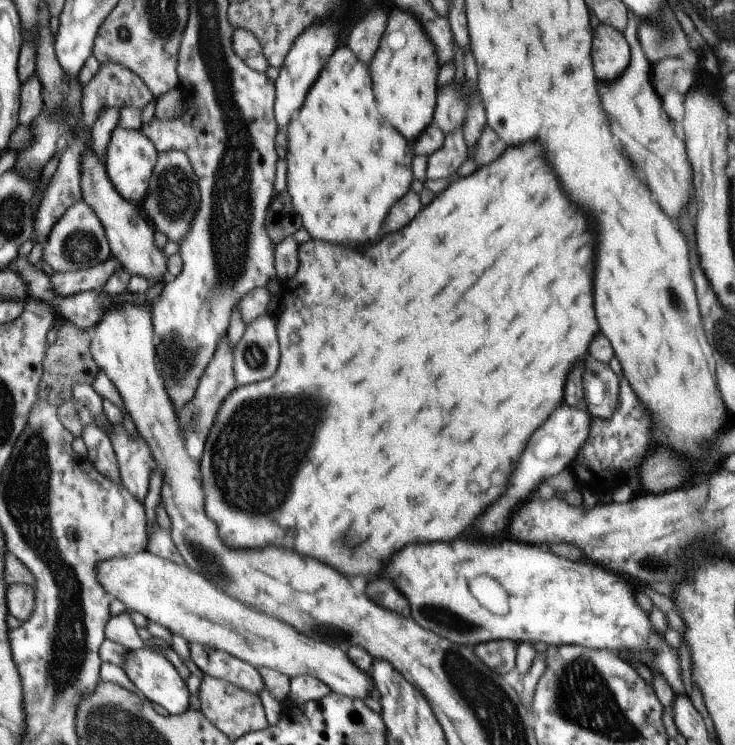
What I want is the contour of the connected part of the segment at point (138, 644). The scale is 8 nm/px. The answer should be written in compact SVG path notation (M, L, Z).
M124 611L122 614L110 617L110 620L106 623L106 628L104 628L104 635L106 639L122 645L128 651L145 648L160 653L158 650L159 645L149 647L145 640L136 633L136 628L130 613Z

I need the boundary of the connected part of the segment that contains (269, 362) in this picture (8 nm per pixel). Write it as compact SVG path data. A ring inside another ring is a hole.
M266 314L246 325L241 340L233 348L237 384L257 383L276 372L281 354L276 323Z

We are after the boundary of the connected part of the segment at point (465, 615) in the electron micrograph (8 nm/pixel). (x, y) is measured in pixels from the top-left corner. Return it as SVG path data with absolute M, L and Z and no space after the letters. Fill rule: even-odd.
M454 538L450 542L438 544L410 544L398 556L392 556L382 572L384 578L394 582L398 590L406 596L414 620L434 634L442 638L450 638L456 644L475 647L490 641L511 640L515 643L546 642L549 646L582 645L591 649L614 651L621 659L622 652L647 665L652 672L660 671L668 681L674 693L685 693L680 677L678 651L673 650L664 635L657 633L650 626L649 612L644 611L634 600L634 590L630 584L620 580L616 574L602 570L592 562L570 562L554 556L540 546L528 546L518 542L506 542L502 546L478 544L464 538ZM480 578L496 584L500 592L494 594L492 600L500 602L502 610L486 608L474 590L470 590L472 582Z

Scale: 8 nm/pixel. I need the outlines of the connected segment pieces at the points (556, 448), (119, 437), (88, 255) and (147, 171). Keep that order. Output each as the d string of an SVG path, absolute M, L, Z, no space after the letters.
M565 402L562 403L562 406L536 430L536 434L532 434L528 442L528 452L524 452L522 460L518 462L518 468L514 470L516 476L512 476L506 494L492 508L488 508L486 514L480 516L478 520L480 532L484 532L486 536L494 536L496 532L504 530L510 514L517 509L518 504L522 504L534 492L534 488L537 491L540 483L546 482L551 476L560 474L570 467L571 462L575 460L589 437L591 418L588 412L566 406Z
M111 424L107 429L107 438L111 440L118 461L121 484L137 502L144 505L150 482L150 466L154 464L152 453L139 434L133 439L120 425Z
M78 201L60 217L42 247L41 259L55 273L82 270L84 267L90 268L106 262L112 256L101 220L84 201Z
M117 125L110 137L104 158L106 172L116 190L131 203L141 206L153 175L158 151L154 144L139 129L128 129Z

